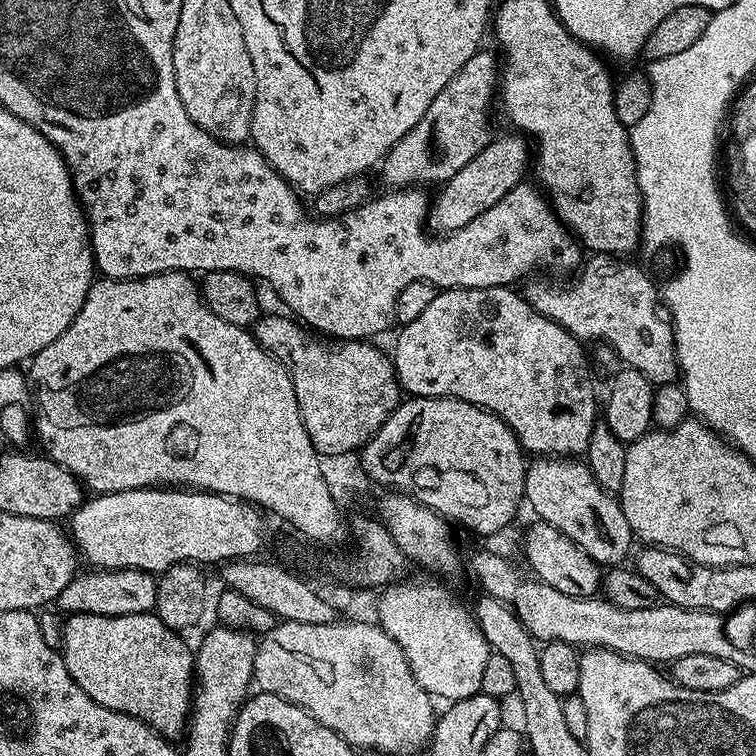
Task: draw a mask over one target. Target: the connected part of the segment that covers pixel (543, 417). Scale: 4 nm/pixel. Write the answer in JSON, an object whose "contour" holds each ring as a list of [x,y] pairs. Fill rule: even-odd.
{"contour":[[[508,286],[499,288],[445,288],[437,291],[434,302],[430,302],[422,315],[414,318],[414,322],[403,325],[396,336],[396,352],[391,353],[392,362],[396,366],[396,376],[400,380],[400,387],[409,397],[415,396],[452,396],[462,399],[480,408],[488,409],[502,420],[516,435],[525,453],[536,458],[576,458],[587,453],[592,428],[598,422],[598,400],[592,389],[592,372],[590,360],[584,357],[585,345],[576,337],[571,336],[562,326],[534,310],[528,300],[519,291]]]}

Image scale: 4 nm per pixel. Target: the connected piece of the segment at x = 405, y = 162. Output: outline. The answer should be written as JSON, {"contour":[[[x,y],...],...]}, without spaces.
{"contour":[[[481,50],[476,52],[442,86],[442,91],[430,102],[426,114],[410,130],[410,134],[403,136],[391,150],[384,155],[379,165],[378,173],[385,180],[389,189],[414,188],[417,186],[444,185],[447,180],[454,178],[474,154],[478,154],[488,145],[488,107],[494,104],[494,97],[498,92],[498,81],[502,71],[495,51]]]}

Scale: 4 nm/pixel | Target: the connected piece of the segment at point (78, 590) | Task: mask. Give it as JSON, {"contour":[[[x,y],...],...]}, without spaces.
{"contour":[[[110,568],[107,570],[84,570],[62,590],[58,601],[61,613],[98,614],[99,616],[125,616],[152,612],[156,606],[157,577],[150,572],[133,568]]]}

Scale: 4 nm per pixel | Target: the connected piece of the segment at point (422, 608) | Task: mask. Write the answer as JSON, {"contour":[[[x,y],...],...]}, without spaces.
{"contour":[[[393,582],[383,589],[380,627],[402,646],[414,678],[429,696],[455,702],[477,695],[490,649],[471,607],[436,584],[404,583]]]}

